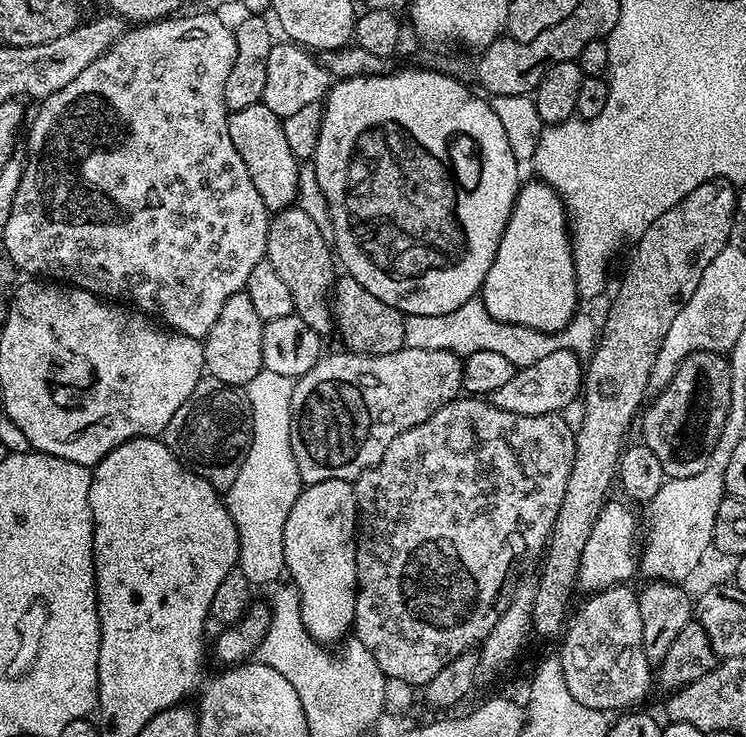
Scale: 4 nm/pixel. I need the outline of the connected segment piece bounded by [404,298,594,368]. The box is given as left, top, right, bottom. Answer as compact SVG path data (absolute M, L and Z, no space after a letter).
M479 298L462 302L462 306L458 306L458 310L450 310L450 314L409 316L405 319L404 325L406 326L404 343L414 350L450 350L461 358L478 350L494 350L494 354L503 354L506 358L510 358L510 362L516 368L530 366L538 362L538 358L546 358L546 354L554 354L554 350L563 348L584 354L594 344L593 337L564 336L568 334L553 334L551 331L527 328L525 324L500 322L488 313L483 300Z

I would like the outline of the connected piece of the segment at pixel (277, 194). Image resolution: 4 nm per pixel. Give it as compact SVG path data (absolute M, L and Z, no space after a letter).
M261 102L246 106L246 110L229 112L228 129L230 142L234 142L234 150L242 154L242 162L246 162L246 171L250 174L250 182L254 182L254 190L258 190L269 213L275 214L283 208L293 207L296 204L301 161L297 160L286 142L283 119Z

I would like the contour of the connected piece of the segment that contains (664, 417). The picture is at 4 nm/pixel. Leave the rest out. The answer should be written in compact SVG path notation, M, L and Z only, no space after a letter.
M695 352L678 366L674 378L661 392L655 393L652 405L642 412L642 443L650 446L662 462L668 478L690 478L706 466L724 429L730 410L730 370L727 355L719 352Z

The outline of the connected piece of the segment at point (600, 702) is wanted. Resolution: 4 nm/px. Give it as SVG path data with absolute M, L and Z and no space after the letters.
M617 586L591 593L587 599L577 610L576 617L573 620L571 617L563 633L564 645L558 651L566 690L570 690L582 706L590 706L599 712L612 714L617 710L635 709L643 705L640 703L654 688L654 668L642 646L640 597L628 586Z

